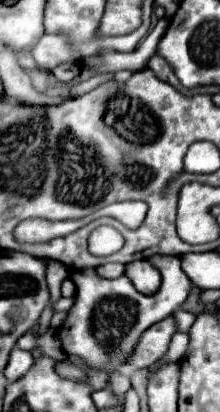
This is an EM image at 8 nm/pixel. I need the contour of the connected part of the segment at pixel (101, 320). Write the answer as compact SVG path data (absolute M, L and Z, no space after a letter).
M157 254L148 260L160 271L162 277L161 288L151 296L143 296L141 292L137 292L125 274L115 280L105 280L91 268L71 272L71 280L75 280L77 286L75 304L69 310L69 318L59 330L63 350L69 356L87 360L91 368L109 372L121 370L143 330L181 308L193 286L187 274L181 270L181 258Z

